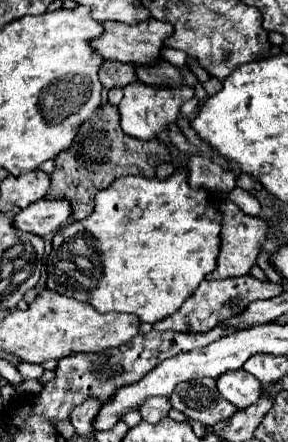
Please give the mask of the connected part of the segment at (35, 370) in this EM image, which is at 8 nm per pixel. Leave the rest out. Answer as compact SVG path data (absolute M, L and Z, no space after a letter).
M21 362L16 366L18 372L26 380L37 379L44 372L44 369L41 365L30 364L30 369L27 369L28 367L29 365L26 362Z

